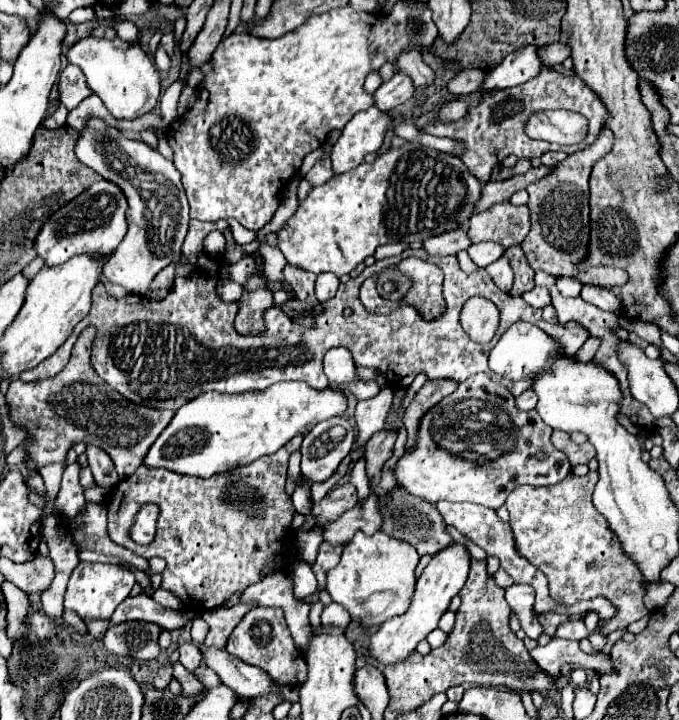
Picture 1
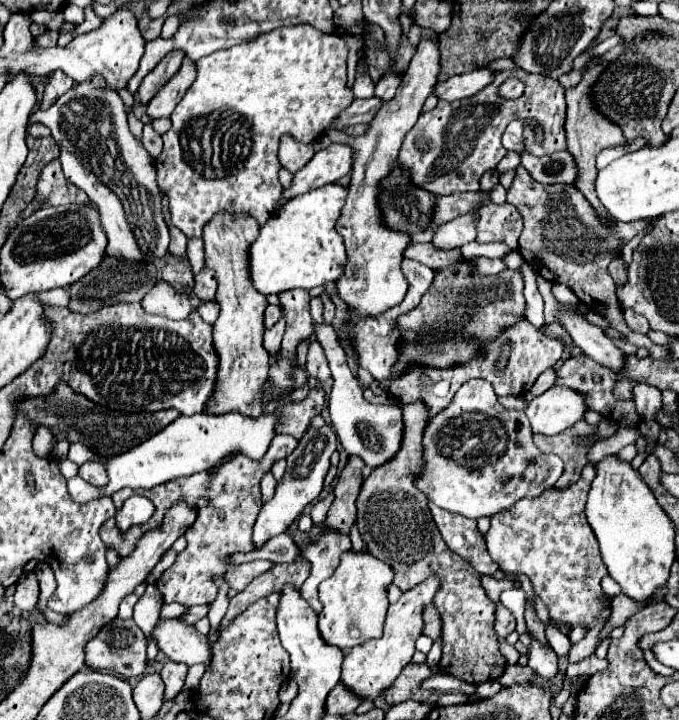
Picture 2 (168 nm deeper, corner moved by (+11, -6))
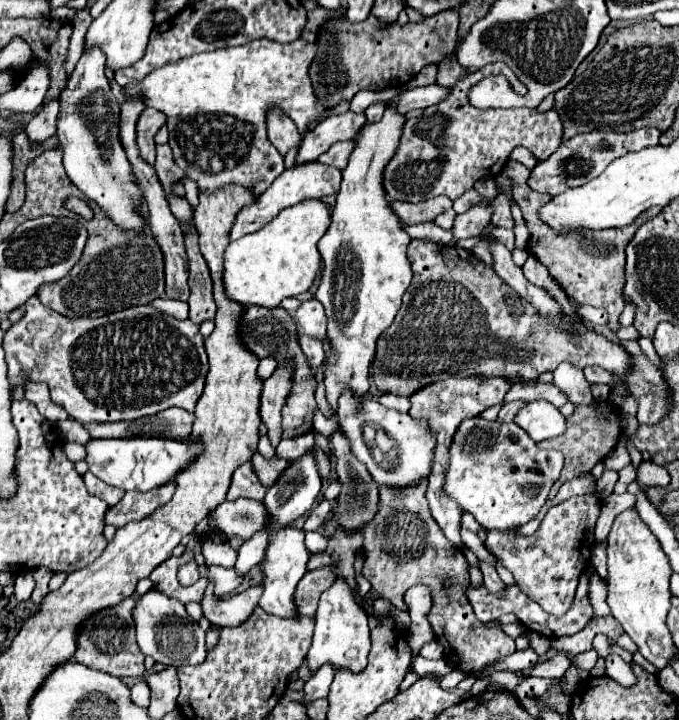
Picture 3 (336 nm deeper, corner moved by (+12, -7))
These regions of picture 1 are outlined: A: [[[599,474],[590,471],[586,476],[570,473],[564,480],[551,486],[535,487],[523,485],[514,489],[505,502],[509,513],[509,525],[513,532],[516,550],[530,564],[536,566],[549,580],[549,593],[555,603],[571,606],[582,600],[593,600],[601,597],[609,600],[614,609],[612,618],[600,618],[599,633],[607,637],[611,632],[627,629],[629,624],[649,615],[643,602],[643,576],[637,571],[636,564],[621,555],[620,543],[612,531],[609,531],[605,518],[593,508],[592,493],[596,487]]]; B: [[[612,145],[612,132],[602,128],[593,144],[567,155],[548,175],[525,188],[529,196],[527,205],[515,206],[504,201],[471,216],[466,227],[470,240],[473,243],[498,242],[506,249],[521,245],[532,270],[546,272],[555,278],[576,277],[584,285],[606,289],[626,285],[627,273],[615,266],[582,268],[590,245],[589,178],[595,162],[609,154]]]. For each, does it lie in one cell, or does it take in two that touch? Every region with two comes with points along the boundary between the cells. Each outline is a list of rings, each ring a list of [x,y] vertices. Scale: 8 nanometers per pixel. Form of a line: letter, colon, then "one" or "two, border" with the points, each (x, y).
A: one
B: two, border (527, 204), (530, 229), (523, 238), (521, 245)

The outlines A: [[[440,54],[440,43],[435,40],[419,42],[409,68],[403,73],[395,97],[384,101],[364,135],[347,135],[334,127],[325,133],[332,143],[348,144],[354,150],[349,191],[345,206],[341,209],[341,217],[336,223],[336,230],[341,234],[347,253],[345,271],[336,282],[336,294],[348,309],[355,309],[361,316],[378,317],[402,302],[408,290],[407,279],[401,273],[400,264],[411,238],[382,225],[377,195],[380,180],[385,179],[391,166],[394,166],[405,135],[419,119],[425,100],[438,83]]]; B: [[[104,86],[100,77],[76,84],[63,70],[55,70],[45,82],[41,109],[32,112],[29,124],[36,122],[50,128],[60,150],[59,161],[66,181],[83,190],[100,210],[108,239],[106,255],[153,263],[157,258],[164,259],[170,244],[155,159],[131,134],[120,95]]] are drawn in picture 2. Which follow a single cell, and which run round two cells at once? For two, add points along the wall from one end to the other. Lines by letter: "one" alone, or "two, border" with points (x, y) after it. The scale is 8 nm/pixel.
A: one
B: two, border (76, 84), (65, 91), (47, 109), (40, 109)

